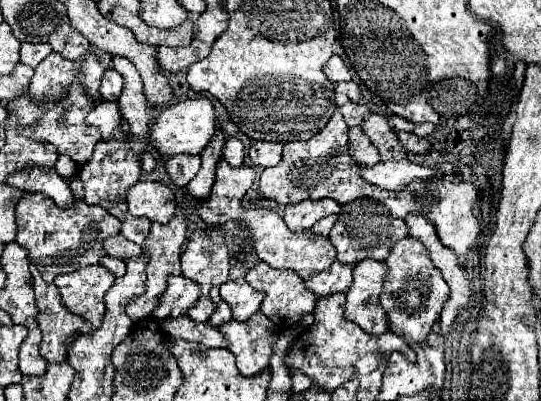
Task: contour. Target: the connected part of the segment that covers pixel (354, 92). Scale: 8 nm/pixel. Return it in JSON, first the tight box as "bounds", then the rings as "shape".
{"bounds":[337,81,361,101],"shape":[[[355,81],[339,83],[339,85],[337,85],[337,91],[339,91],[339,93],[345,93],[351,101],[359,101],[359,99],[361,99],[361,87],[359,87],[359,83],[355,83]]]}

